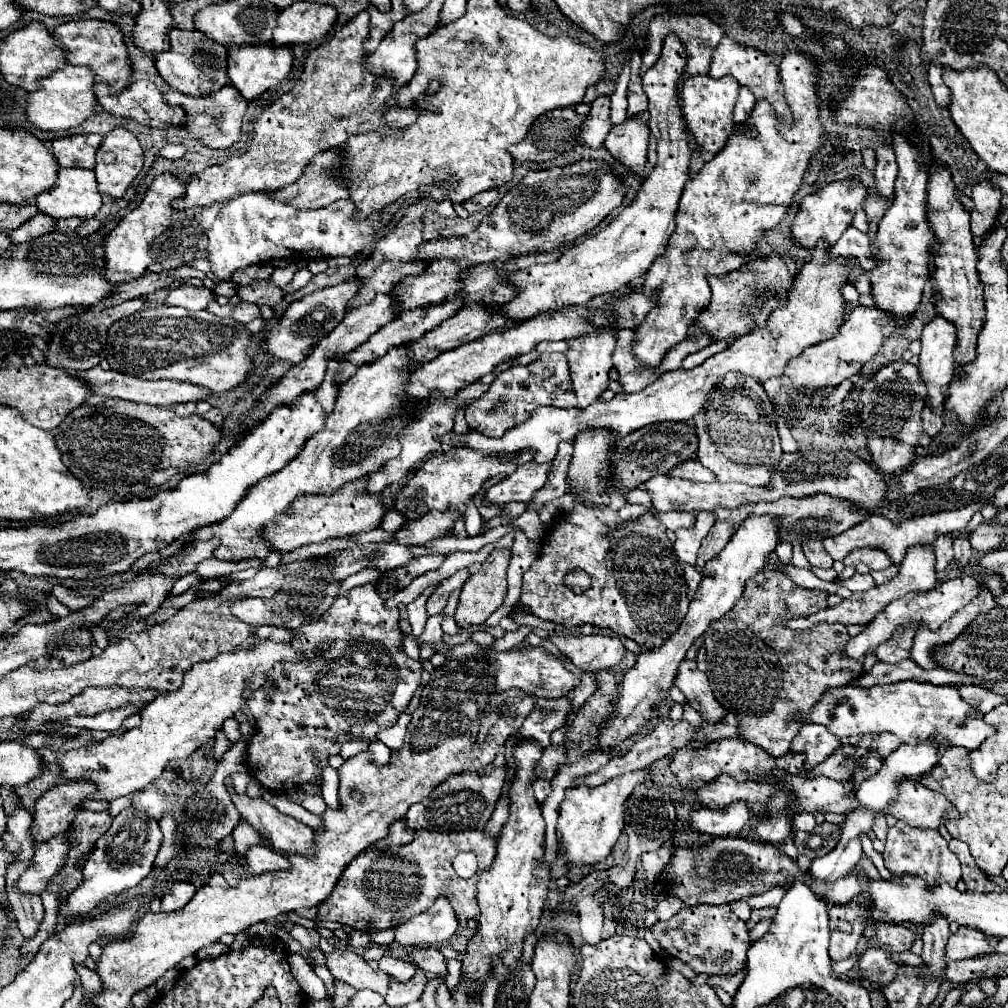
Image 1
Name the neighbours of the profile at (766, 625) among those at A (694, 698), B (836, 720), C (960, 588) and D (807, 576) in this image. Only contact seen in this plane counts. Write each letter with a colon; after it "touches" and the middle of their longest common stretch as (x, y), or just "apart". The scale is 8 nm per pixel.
A: touches (713, 693)
B: touches (817, 699)
C: touches (847, 655)
D: touches (803, 587)

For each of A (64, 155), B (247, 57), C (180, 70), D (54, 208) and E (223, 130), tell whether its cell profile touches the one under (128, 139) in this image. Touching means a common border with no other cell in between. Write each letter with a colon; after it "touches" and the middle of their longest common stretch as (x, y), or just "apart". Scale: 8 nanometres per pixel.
A: touches (96, 152)
B: apart
C: apart
D: touches (96, 182)
E: apart

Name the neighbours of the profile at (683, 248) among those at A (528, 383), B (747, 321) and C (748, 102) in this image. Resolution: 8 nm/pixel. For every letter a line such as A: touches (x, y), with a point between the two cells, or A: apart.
A: apart
B: touches (711, 291)
C: touches (750, 114)

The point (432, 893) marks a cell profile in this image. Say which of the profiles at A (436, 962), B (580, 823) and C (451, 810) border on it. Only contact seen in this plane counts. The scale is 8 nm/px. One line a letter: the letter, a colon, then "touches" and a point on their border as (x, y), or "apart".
A: apart
B: apart
C: touches (448, 831)

